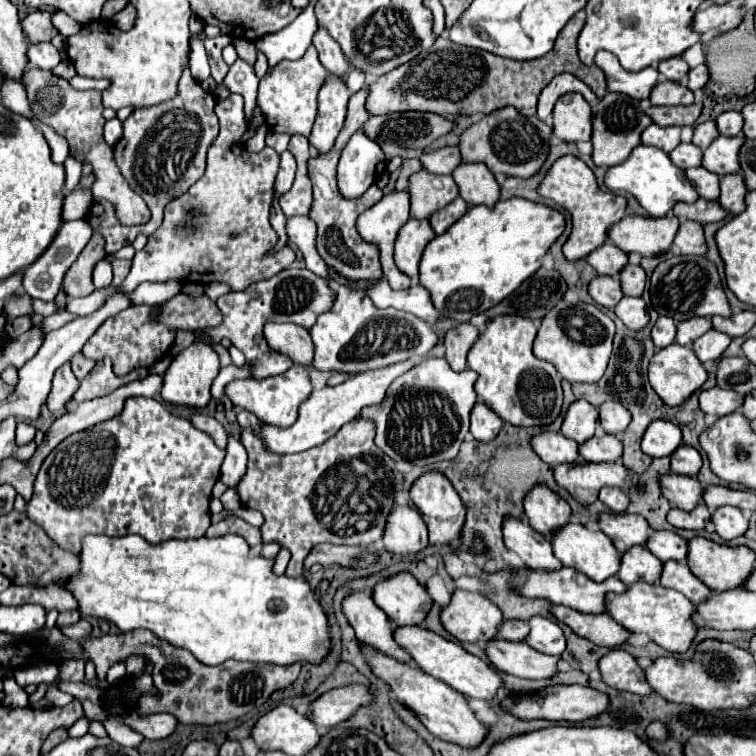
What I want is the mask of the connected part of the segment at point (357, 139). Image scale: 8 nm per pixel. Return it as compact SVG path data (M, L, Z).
M357 131L349 143L345 145L339 169L337 169L337 183L343 197L355 199L367 191L371 183L383 173L385 169L385 155L381 147L371 141L363 131Z

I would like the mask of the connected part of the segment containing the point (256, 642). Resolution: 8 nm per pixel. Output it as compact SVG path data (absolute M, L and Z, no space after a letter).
M87 535L87 537L83 537L83 545L81 545L81 553L79 553L79 573L75 573L75 577L71 577L71 581L63 581L61 585L67 591L71 591L73 597L77 599L81 615L109 621L109 623L117 625L121 633L135 631L135 629L149 629L155 637L167 641L169 645L191 651L195 655L195 659L201 661L203 665L219 665L227 659L253 661L253 663L275 663L275 665L291 665L297 661L319 663L329 651L327 617L325 617L319 601L313 597L313 589L309 587L309 583L303 577L299 577L299 579L293 579L287 575L277 577L277 575L273 575L271 567L273 567L273 559L263 559L261 555L253 557L247 541L239 535L223 535L223 537L213 537L213 539L199 537L199 539L187 539L187 541L171 539L171 541L163 541L159 545L151 545L151 543L143 541L143 537L139 537L139 535L125 535L125 537Z

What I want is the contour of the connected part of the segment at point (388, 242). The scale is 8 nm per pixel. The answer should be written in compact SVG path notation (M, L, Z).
M407 191L385 195L379 203L375 203L367 211L363 211L359 215L359 219L357 219L357 231L363 237L363 241L371 241L371 245L379 245L379 257L381 257L381 265L383 265L383 277L389 281L389 285L393 289L407 289L411 285L411 279L405 273L401 273L395 267L395 263L393 263L393 243L395 243L397 231L403 227L403 223L407 219L409 219L409 195L407 195Z

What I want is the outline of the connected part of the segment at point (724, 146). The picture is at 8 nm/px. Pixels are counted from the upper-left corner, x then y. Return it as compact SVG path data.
M717 137L705 151L703 151L703 167L715 175L729 175L739 171L739 147L743 139L739 137Z

